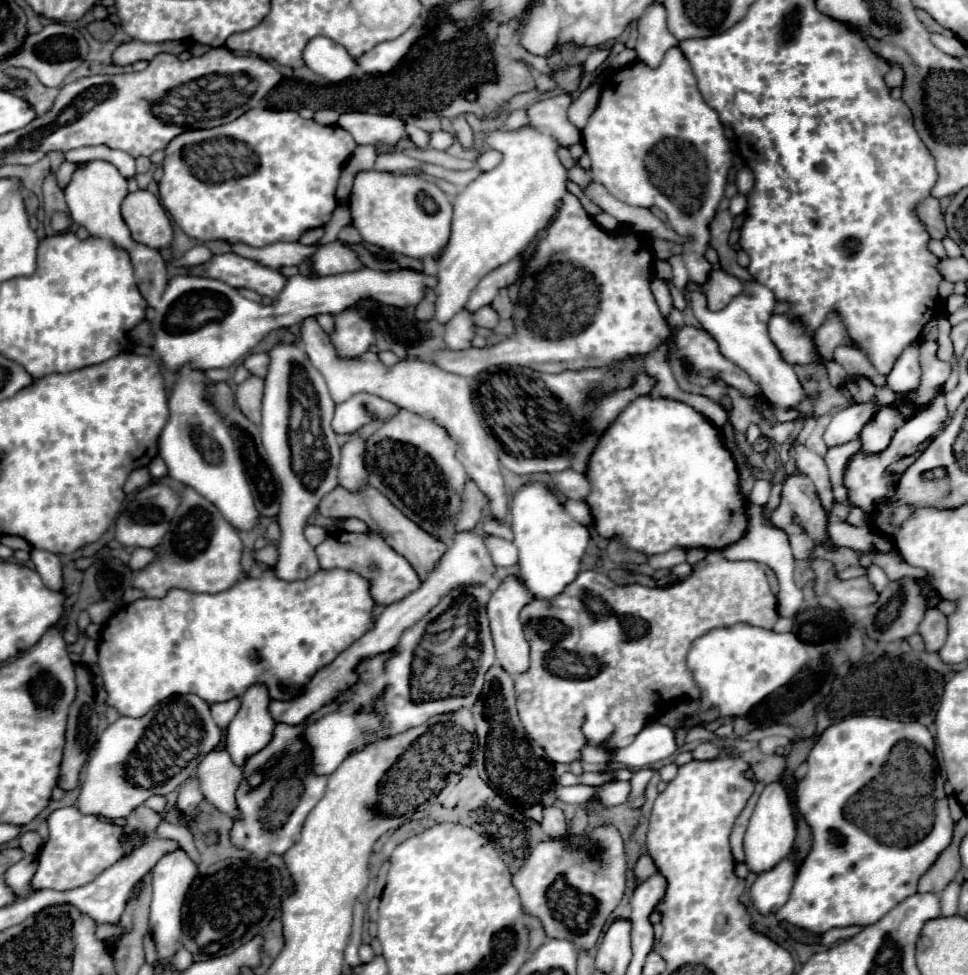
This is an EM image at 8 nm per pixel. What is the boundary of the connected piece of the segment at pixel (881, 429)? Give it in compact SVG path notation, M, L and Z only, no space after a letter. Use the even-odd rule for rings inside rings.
M889 405L889 407L879 409L859 433L861 447L857 449L857 453L883 451L891 443L893 431L903 423L905 423L905 415L901 411L901 405Z

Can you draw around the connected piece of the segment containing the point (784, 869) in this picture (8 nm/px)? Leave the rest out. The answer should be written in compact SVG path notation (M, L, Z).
M789 855L787 861L783 861L783 865L777 865L775 869L771 869L771 873L763 873L763 877L757 877L749 889L753 907L761 915L777 913L789 897L795 873L797 873L795 859L793 855Z

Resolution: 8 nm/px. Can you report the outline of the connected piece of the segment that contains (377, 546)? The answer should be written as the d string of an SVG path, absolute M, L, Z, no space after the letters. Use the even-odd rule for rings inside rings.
M339 531L327 537L317 549L319 563L323 569L333 569L333 567L343 567L343 569L355 569L357 573L365 575L371 581L371 597L375 599L377 605L391 605L399 601L399 597L405 597L411 593L411 589L419 587L419 577L415 569L411 569L409 561L405 557L399 557L377 533L369 535L355 535L347 531Z

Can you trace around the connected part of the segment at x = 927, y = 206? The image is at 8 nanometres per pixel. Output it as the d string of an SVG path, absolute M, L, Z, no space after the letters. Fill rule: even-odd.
M929 197L919 205L919 217L927 225L927 231L933 239L945 239L947 237L945 215L943 215L943 209L941 209L941 203L937 197Z

